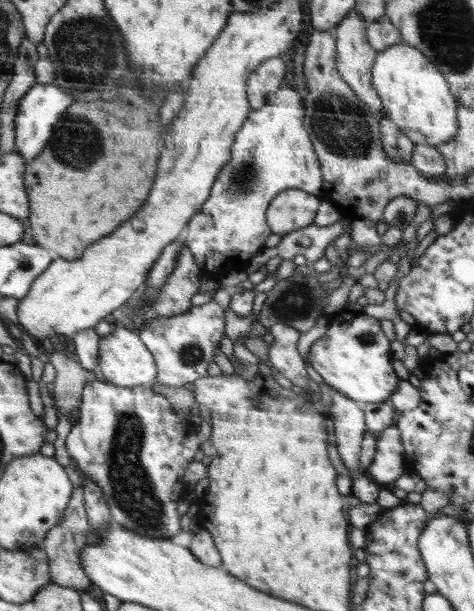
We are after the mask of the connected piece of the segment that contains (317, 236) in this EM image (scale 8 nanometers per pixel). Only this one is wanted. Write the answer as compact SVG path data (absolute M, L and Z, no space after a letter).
M340 218L336 223L326 227L309 225L307 228L287 233L275 247L265 249L264 253L253 257L252 265L245 271L250 275L277 255L283 260L292 260L296 255L304 255L309 264L312 264L324 256L324 251L330 243L351 228L352 221Z

